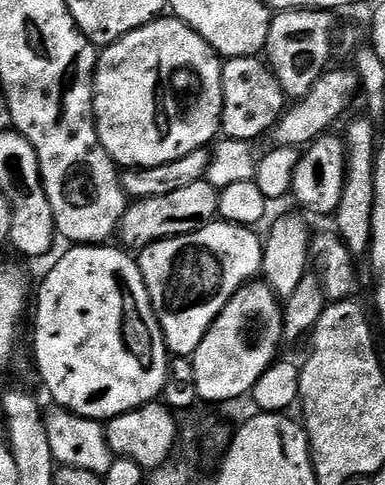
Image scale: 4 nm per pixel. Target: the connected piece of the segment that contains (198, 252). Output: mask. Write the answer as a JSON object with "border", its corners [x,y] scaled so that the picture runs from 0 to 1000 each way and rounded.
{"border":[[[551,458],[527,470],[514,470],[501,482],[452,487],[369,513],[356,534],[403,654],[423,682],[423,703],[434,707],[436,728],[447,736],[504,736],[512,713],[532,697],[532,689],[553,672],[553,664],[574,647],[574,639],[626,598],[636,586],[649,586],[675,567],[683,548],[686,497],[662,489],[665,480],[623,462],[582,462]]]}

